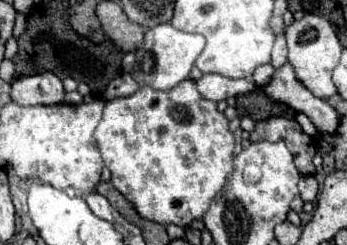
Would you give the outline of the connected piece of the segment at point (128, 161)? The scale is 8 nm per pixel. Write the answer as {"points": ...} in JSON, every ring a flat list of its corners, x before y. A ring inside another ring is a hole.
{"points":[[183,80,169,92,143,86,127,98,109,100,95,130,95,140,105,166,111,170,111,184,133,204,139,216,163,226,177,224,185,228,191,220,205,214,211,200,221,192,227,174,233,170,235,156,244,148,242,129,229,132,227,124,223,112,217,112,217,104,203,100,193,80]]}

